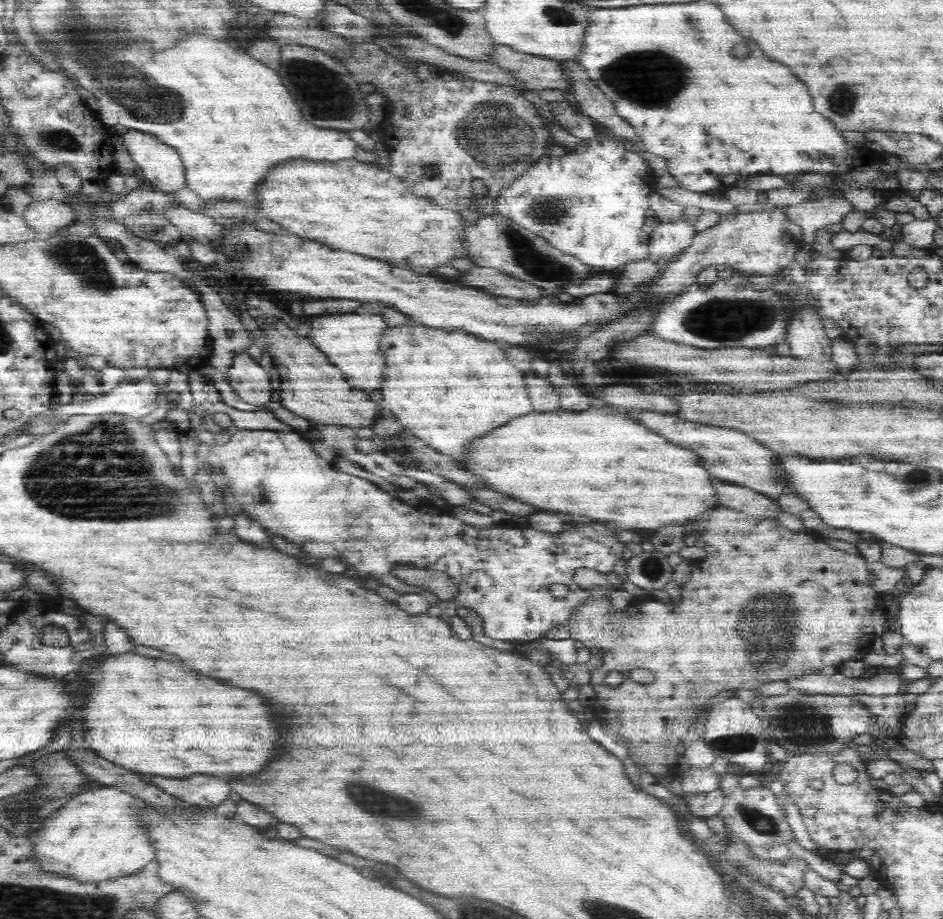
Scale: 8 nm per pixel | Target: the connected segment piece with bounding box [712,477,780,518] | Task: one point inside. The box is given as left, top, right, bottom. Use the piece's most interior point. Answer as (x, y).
(734, 496)

